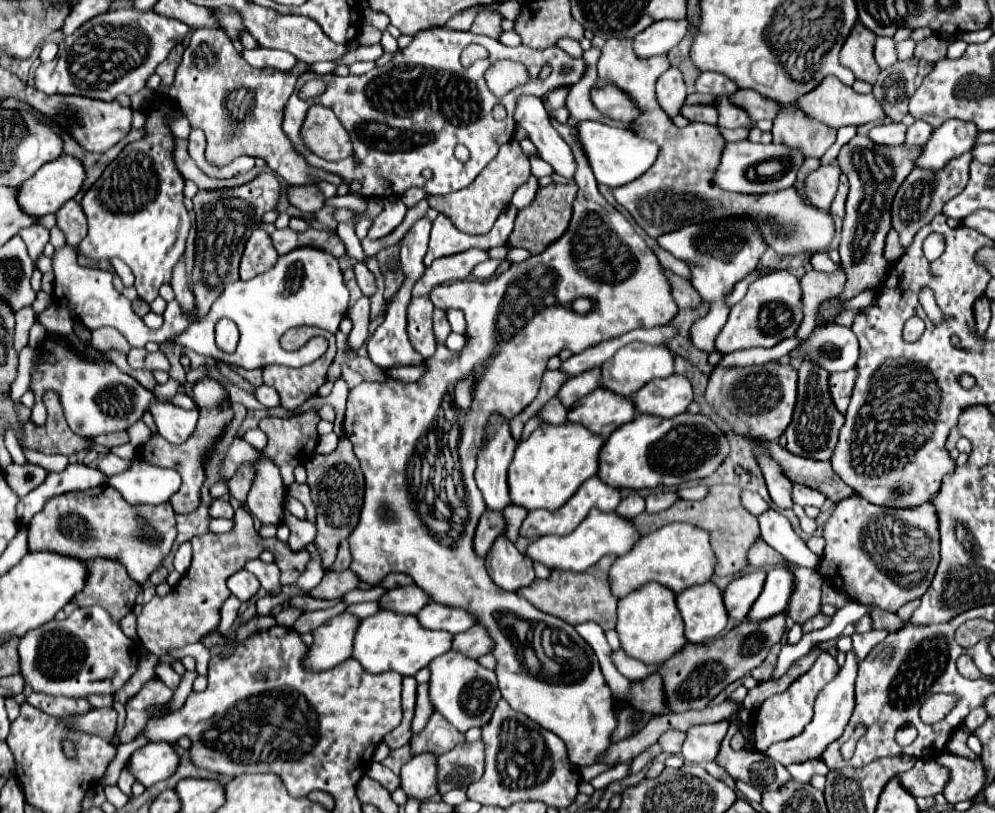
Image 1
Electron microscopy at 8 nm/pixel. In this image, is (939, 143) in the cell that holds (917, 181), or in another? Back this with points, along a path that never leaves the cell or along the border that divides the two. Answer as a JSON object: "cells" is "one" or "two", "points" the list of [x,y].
{"cells":"two","points":[[913,168],[922,169],[926,172],[938,173],[941,172],[949,164],[949,161],[956,160],[957,157],[961,157],[961,155],[971,152]]}

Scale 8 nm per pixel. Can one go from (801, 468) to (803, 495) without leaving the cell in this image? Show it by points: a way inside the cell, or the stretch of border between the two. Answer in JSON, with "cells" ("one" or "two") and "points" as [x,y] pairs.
{"cells":"two","points":[[792,484],[802,483],[808,485],[809,487],[814,487],[815,489],[821,491],[821,493],[823,493],[823,495],[826,497],[826,499]]}

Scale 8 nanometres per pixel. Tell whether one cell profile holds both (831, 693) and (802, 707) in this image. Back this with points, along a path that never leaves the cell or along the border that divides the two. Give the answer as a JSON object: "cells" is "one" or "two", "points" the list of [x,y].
{"cells":"two","points":[[764,753],[772,748],[774,744],[792,739],[802,733],[802,730],[812,721],[816,696],[833,679]]}

